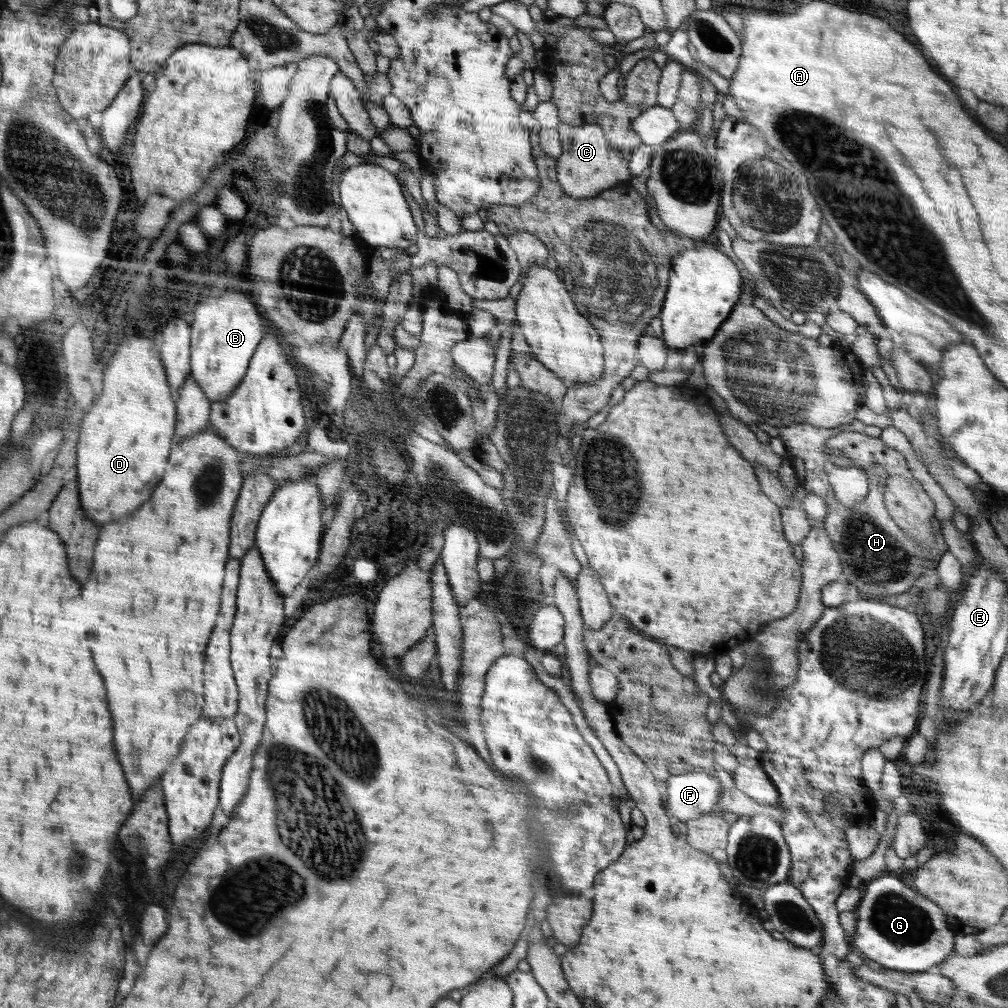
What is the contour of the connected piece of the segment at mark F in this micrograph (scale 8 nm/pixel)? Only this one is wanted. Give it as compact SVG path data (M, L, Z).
M704 769L675 774L668 778L666 784L668 803L664 812L679 825L708 813L721 796L719 779Z

